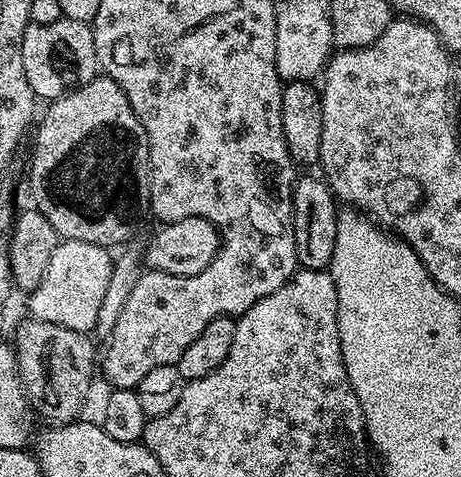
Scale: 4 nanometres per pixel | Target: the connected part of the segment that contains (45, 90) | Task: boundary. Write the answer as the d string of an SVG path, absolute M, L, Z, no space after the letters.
M63 17L58 21L50 21L50 25L31 22L22 37L22 61L26 81L30 81L30 89L34 89L37 100L61 99L74 88L97 78L98 64L92 28L82 21Z

